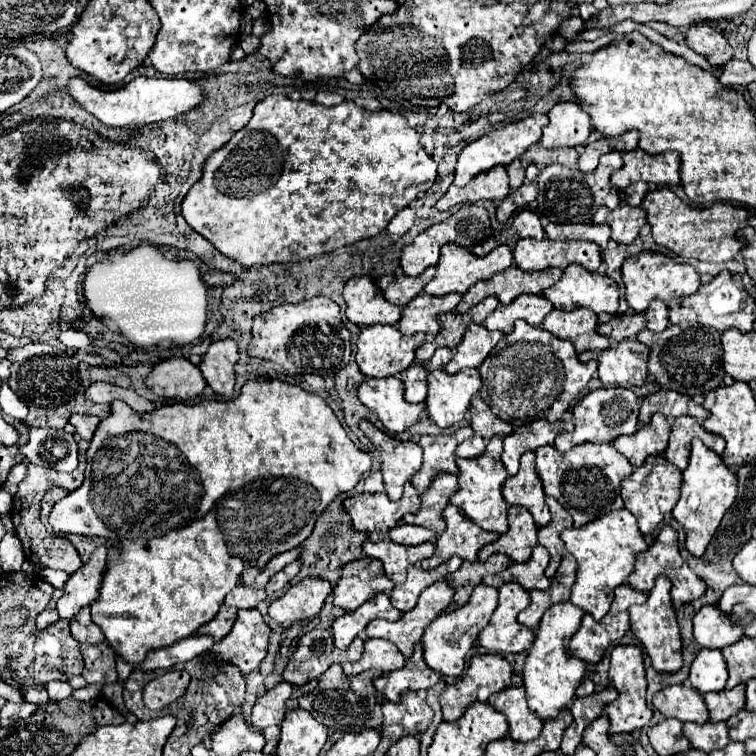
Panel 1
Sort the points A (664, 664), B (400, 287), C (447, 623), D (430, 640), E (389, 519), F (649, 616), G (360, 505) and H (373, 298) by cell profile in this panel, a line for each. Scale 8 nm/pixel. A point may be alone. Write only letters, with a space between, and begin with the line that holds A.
A F
B
C D
E G
H

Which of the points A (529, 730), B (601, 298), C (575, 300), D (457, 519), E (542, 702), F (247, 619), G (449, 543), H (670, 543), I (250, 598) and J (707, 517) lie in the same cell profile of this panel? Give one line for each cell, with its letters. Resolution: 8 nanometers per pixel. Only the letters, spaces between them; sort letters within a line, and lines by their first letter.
A
B C
D G
E
F
H
I
J

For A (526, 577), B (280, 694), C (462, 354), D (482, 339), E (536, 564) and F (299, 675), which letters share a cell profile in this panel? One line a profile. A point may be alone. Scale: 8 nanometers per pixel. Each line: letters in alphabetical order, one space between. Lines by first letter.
A E
B
C D
F

